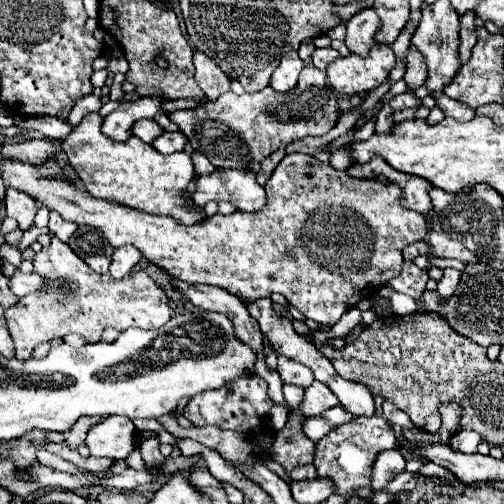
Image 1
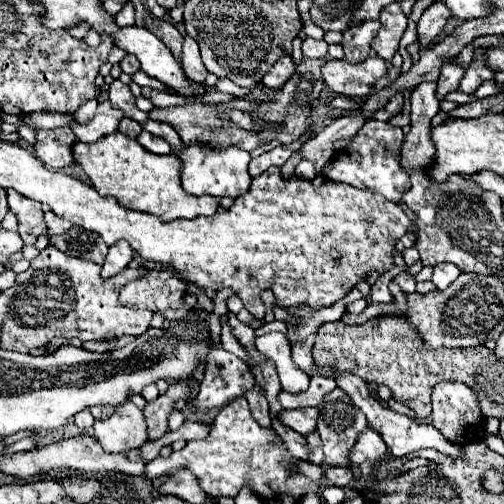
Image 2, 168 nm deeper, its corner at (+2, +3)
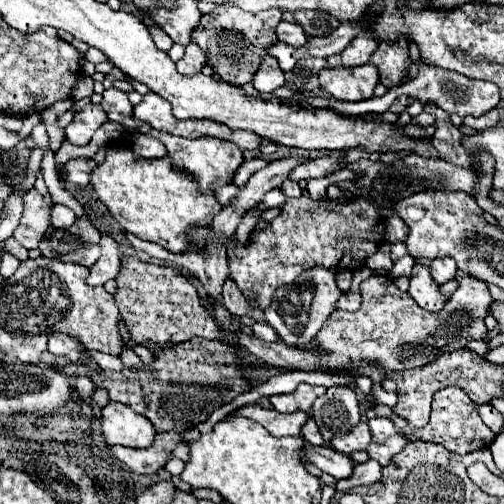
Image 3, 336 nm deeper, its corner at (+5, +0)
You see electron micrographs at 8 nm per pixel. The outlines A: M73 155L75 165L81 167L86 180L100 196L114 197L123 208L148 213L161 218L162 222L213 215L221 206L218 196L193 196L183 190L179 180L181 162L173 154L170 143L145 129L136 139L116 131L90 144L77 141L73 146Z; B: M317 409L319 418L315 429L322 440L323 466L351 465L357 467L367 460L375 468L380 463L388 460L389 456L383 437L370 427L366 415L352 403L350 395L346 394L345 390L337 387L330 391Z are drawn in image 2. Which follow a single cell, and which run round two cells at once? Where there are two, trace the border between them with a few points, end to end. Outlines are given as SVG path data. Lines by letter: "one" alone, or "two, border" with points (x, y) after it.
A: two, border (137, 139), (149, 152), (156, 154), (172, 152)
B: two, border (368, 424), (357, 435), (349, 449), (347, 458), (349, 464)

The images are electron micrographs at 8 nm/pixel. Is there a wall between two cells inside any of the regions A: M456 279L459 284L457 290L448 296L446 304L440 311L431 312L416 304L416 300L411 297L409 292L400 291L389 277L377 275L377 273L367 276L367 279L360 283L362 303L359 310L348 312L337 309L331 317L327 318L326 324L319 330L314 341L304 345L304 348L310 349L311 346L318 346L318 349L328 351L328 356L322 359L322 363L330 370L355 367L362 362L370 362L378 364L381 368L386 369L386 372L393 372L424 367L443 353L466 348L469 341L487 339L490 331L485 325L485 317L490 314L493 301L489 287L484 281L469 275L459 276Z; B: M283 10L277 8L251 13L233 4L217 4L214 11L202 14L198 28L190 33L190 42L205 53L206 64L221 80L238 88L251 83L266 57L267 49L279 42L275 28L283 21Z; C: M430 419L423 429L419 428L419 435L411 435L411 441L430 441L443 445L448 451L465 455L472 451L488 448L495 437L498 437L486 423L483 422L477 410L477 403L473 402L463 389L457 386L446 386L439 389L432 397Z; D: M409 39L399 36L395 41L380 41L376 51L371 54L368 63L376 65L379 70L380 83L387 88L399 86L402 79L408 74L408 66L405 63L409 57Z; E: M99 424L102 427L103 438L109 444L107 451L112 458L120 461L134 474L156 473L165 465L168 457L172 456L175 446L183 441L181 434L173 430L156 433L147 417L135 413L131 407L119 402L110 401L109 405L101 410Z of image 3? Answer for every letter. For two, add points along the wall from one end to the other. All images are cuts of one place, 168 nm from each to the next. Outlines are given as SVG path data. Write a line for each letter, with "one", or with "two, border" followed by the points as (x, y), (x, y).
A: one
B: one
C: one
D: one
E: two, border (156, 433), (148, 446), (135, 448), (121, 444), (109, 445)

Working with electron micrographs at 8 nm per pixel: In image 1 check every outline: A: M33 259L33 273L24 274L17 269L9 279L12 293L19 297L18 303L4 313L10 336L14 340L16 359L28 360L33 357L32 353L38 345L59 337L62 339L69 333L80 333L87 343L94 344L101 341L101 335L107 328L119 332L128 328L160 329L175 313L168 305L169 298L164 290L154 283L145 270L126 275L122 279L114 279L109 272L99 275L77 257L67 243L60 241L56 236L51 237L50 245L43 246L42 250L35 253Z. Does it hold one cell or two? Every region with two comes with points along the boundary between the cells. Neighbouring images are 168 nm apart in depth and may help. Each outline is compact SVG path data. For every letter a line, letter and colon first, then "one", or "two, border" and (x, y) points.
A: two, border (34, 272), (37, 272), (43, 278), (43, 287), (19, 298)

